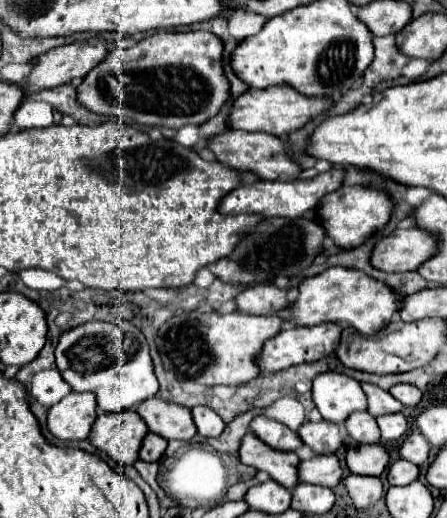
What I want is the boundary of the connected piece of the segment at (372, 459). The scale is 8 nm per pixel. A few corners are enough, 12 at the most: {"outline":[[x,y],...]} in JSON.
{"outline":[[357,445],[347,467],[357,475],[381,477],[389,467],[385,445]]}

